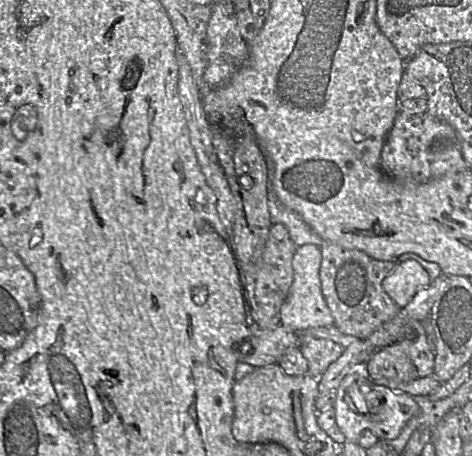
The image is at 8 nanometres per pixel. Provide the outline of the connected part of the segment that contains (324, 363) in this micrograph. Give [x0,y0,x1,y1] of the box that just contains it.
[300,335,344,378]

